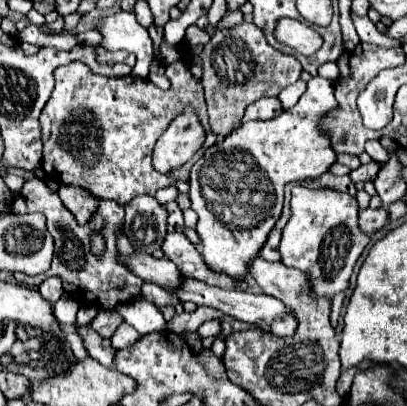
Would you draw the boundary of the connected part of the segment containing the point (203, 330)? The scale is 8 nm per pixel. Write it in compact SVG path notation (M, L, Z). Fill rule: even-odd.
M214 319L214 321L206 321L206 323L202 323L202 325L200 325L200 329L198 329L198 333L200 333L200 337L208 337L208 335L218 337L218 335L222 333L220 319Z

